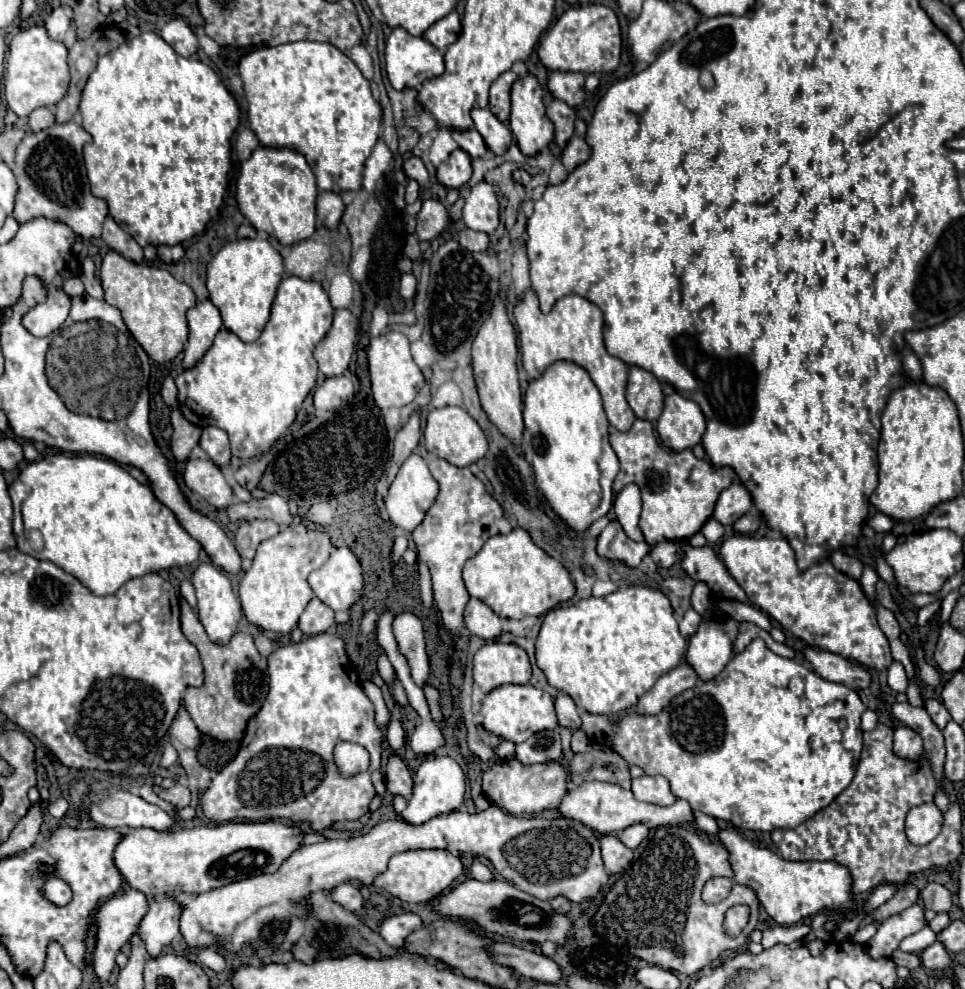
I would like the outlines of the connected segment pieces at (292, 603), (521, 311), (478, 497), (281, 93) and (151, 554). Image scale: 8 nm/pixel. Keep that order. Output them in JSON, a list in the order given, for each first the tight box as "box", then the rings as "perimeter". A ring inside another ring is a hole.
[{"box":[238,524,336,634],"perimeter":[[[304,524],[288,526],[276,536],[264,540],[258,546],[252,568],[244,574],[238,590],[246,618],[264,630],[290,634],[292,628],[296,628],[306,604],[314,598],[314,592],[308,584],[308,574],[318,570],[328,556],[330,558],[330,548],[334,550],[336,547],[330,544],[330,538],[324,530],[314,530]]]},{"box":[514,290,636,432],"perimeter":[[[534,290],[524,292],[524,296],[518,296],[514,304],[514,320],[518,326],[518,340],[520,340],[520,352],[522,352],[522,366],[528,372],[528,376],[534,380],[538,378],[546,366],[558,360],[570,360],[582,368],[588,370],[590,378],[594,380],[596,388],[602,394],[604,410],[608,416],[610,426],[614,426],[620,432],[628,432],[634,424],[636,416],[632,408],[626,402],[626,378],[628,378],[628,364],[624,364],[620,358],[614,358],[604,348],[604,316],[602,310],[592,304],[590,300],[568,294],[552,306],[548,314],[544,314],[538,306],[538,298]]]},{"box":[412,458,504,636],"perimeter":[[[442,458],[428,462],[432,476],[436,478],[440,492],[428,508],[424,520],[414,528],[412,540],[418,550],[418,558],[428,564],[434,584],[434,602],[442,614],[444,626],[452,636],[460,636],[464,630],[462,612],[470,600],[470,594],[462,580],[462,566],[470,560],[490,536],[498,534],[496,522],[504,516],[500,504],[486,492],[484,484],[468,470],[448,464]]]},{"box":[238,40,382,194],"perimeter":[[[302,40],[274,48],[256,48],[240,60],[238,68],[248,98],[250,128],[260,140],[260,146],[300,152],[314,170],[318,190],[342,194],[362,188],[364,162],[380,138],[382,108],[372,96],[370,82],[346,54],[328,42]]]},{"box":[8,454,202,596],"perimeter":[[[52,454],[50,458],[26,464],[8,486],[8,492],[12,504],[20,506],[24,522],[26,544],[18,544],[18,548],[28,554],[30,546],[40,546],[30,554],[38,560],[50,560],[76,576],[96,596],[114,594],[130,578],[188,566],[198,560],[202,548],[180,526],[174,512],[154,498],[148,486],[134,480],[108,458]],[[28,532],[34,533],[30,546]]]}]

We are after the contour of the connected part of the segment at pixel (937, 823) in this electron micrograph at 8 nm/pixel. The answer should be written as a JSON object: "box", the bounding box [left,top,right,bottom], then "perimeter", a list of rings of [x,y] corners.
{"box":[905,804,942,846],"perimeter":[[[922,804],[909,810],[905,820],[905,833],[912,844],[924,846],[932,842],[942,828],[942,812],[936,804]]]}

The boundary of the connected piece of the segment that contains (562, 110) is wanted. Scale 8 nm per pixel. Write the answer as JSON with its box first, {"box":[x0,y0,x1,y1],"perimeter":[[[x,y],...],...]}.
{"box":[546,100,576,150],"perimeter":[[[552,100],[552,104],[548,106],[546,110],[546,116],[552,120],[554,124],[554,142],[558,144],[558,148],[562,150],[570,136],[574,134],[574,120],[576,120],[576,114],[574,110],[564,104],[562,100]]]}

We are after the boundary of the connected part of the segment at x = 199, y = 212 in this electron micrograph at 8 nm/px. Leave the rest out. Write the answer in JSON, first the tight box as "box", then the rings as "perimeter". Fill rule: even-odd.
{"box":[80,32,240,246],"perimeter":[[[144,32],[136,38],[120,44],[116,50],[104,54],[98,60],[96,70],[90,74],[90,78],[84,86],[82,100],[80,100],[80,112],[84,118],[82,126],[92,136],[92,142],[88,142],[84,146],[84,164],[88,170],[92,194],[106,200],[110,216],[120,224],[120,228],[124,228],[124,232],[128,232],[140,246],[160,246],[160,244],[180,244],[206,230],[212,218],[218,214],[218,208],[224,200],[226,176],[230,170],[230,138],[232,138],[234,130],[238,128],[238,118],[240,118],[236,100],[232,98],[232,94],[226,90],[226,86],[222,84],[222,80],[210,66],[202,64],[196,58],[184,58],[184,56],[176,54],[156,32]]]}

